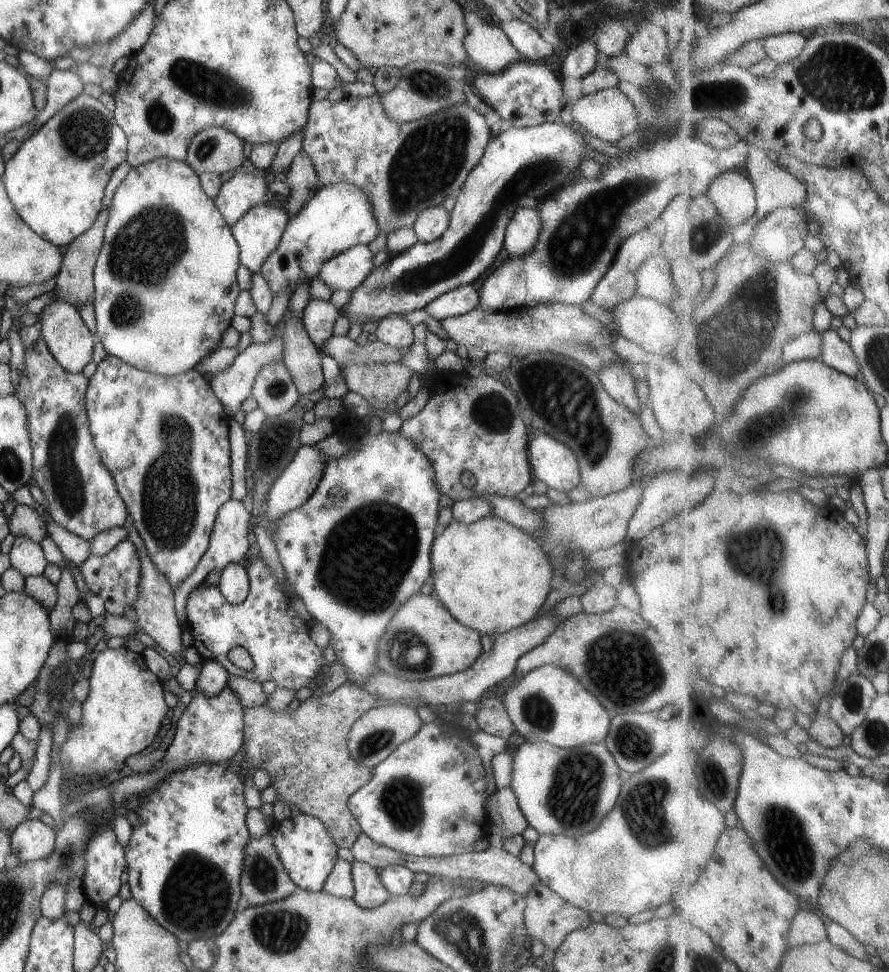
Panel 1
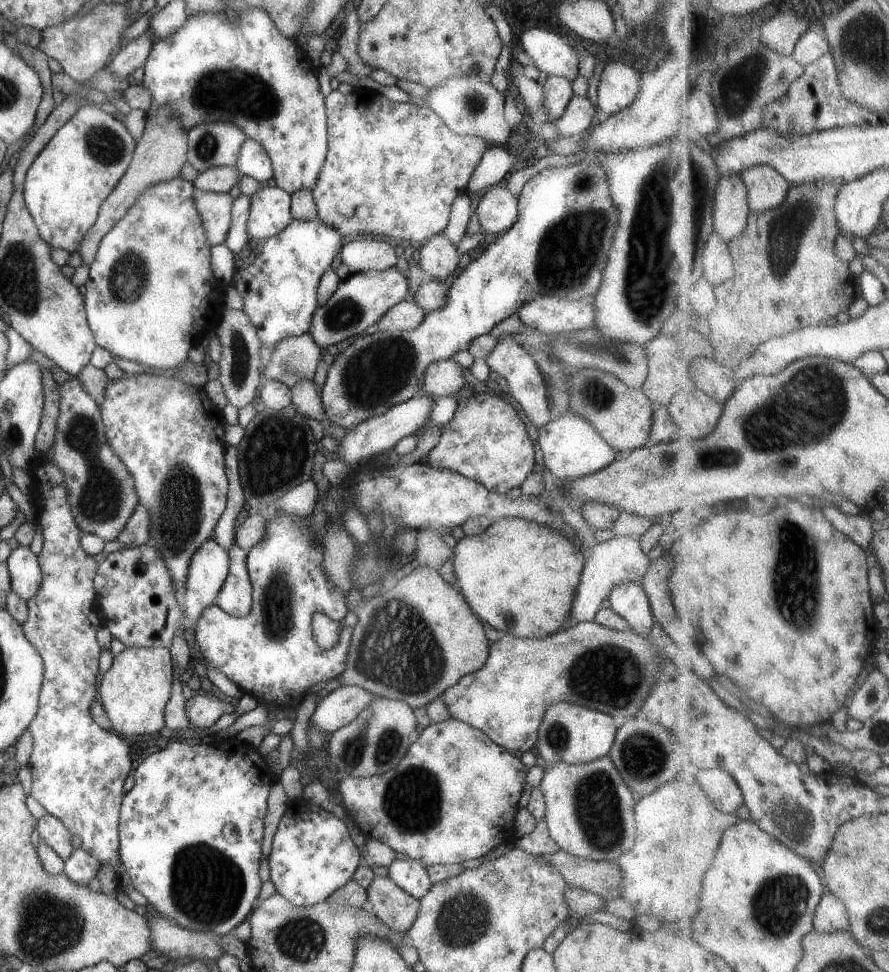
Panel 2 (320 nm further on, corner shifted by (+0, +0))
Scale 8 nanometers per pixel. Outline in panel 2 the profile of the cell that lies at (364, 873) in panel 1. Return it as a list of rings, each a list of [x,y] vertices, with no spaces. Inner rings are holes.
[[[374,876],[366,889],[366,909],[385,926],[400,935],[405,934],[417,916],[419,899],[408,895],[389,877]]]

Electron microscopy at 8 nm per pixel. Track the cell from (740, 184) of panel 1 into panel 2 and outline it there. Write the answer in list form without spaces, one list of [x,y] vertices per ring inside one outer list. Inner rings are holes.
[[[771,165],[744,170],[740,177],[748,190],[748,203],[755,212],[767,212],[782,206],[790,192],[790,182]]]

